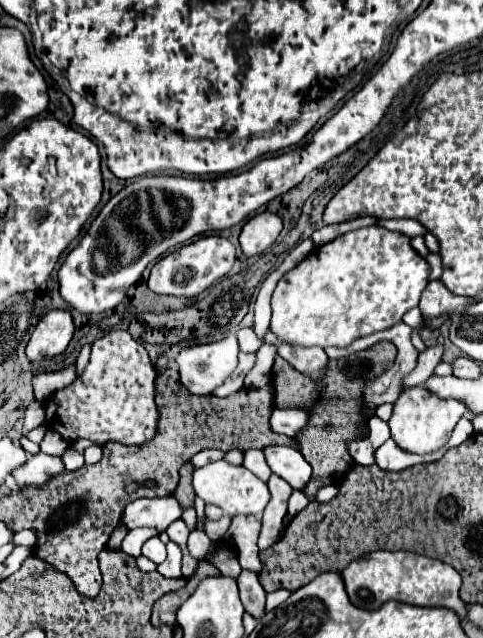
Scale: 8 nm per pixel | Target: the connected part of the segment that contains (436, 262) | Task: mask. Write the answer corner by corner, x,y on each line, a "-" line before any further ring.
430,253
426,258
430,265
429,281
437,280
442,275
442,260
438,253

